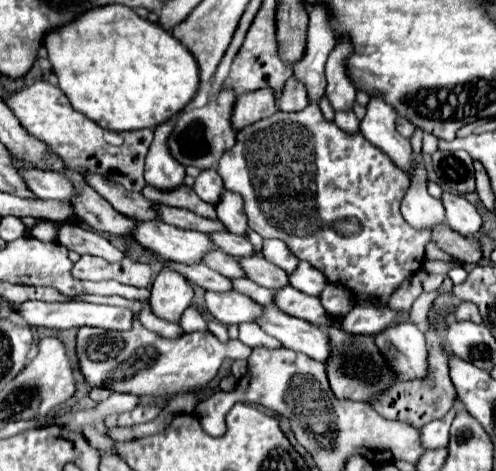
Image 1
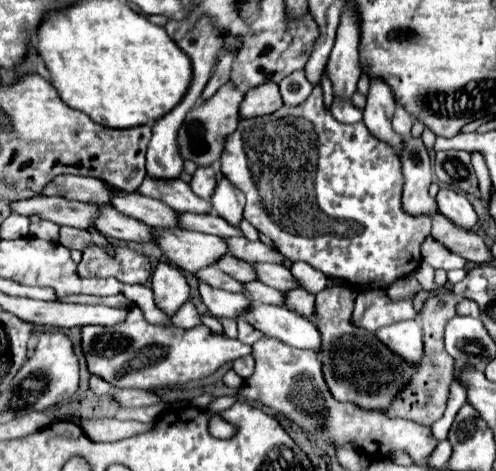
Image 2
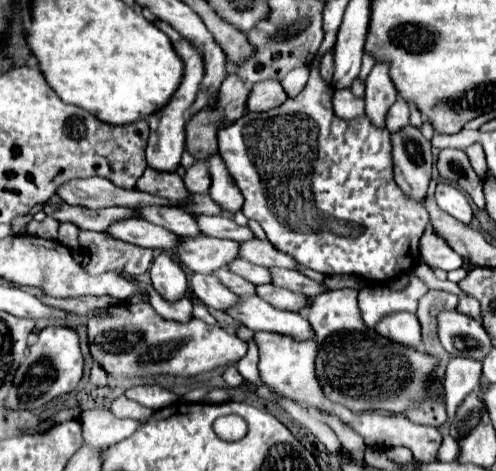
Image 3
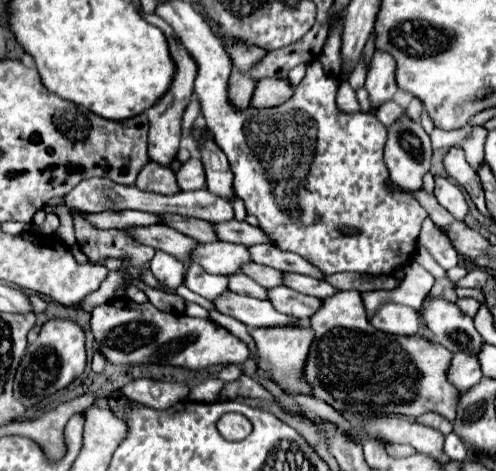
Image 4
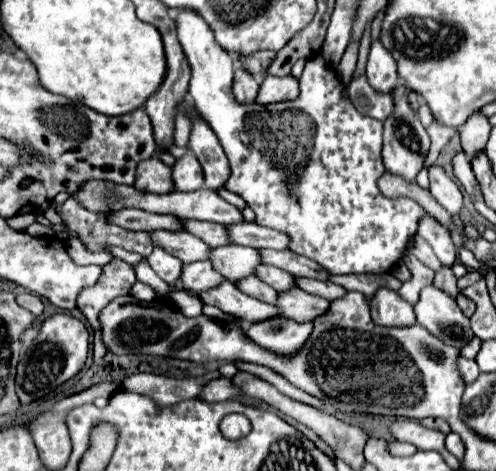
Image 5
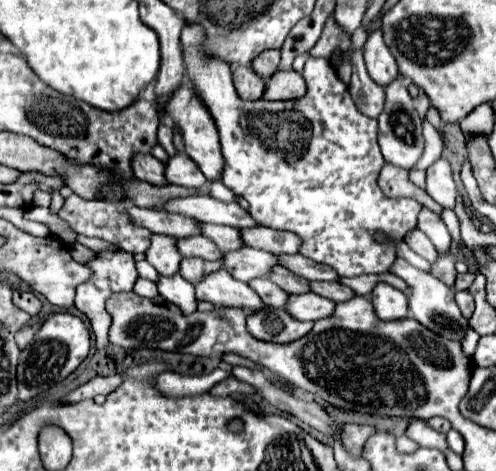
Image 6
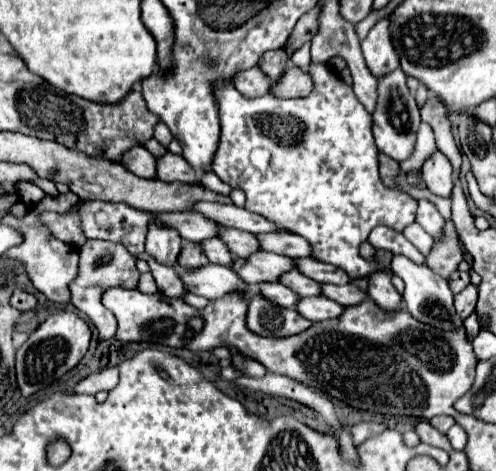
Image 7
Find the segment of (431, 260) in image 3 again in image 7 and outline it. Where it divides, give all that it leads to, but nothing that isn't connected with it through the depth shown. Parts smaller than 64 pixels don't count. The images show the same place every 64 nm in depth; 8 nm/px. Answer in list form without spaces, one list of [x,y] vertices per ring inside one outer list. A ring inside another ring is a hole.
[[[420,198],[420,200],[418,200],[416,222],[418,222],[428,234],[432,234],[432,238],[440,238],[440,236],[442,236],[444,218],[440,216],[440,212],[436,210],[436,206],[434,206],[430,200],[426,200],[426,198]]]

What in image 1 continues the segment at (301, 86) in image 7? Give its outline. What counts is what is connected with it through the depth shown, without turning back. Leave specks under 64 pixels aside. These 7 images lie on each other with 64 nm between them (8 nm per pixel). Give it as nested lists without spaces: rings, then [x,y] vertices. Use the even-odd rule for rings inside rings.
[[[260,88],[254,92],[246,92],[240,94],[234,106],[234,114],[232,114],[232,124],[236,130],[272,116],[278,110],[278,102],[276,102],[276,92],[272,88]]]

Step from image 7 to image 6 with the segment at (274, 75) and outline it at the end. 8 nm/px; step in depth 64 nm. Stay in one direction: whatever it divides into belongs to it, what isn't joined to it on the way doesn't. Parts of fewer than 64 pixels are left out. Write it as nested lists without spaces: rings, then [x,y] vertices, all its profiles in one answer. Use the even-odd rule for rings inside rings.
[[[266,50],[254,60],[252,68],[256,68],[260,78],[268,82],[268,78],[272,78],[272,74],[278,70],[278,64],[280,64],[280,52],[278,50]]]

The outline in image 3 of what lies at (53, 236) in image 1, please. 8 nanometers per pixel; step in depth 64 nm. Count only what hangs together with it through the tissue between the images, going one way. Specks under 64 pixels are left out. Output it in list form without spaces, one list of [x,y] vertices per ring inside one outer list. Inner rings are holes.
[[[51,217],[42,221],[32,220],[27,227],[27,233],[44,239],[55,240],[58,235],[60,223]]]

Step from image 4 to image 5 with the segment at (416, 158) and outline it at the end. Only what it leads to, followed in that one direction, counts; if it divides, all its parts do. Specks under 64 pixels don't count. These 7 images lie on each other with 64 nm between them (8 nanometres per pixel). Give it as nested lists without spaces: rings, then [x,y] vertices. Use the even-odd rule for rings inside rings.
[[[398,84],[392,92],[390,92],[392,100],[394,100],[394,112],[382,122],[384,124],[384,144],[382,144],[382,160],[388,172],[392,174],[400,174],[406,180],[416,178],[416,174],[424,168],[424,158],[428,154],[430,148],[430,140],[428,134],[424,130],[424,126],[420,124],[420,118],[416,116],[416,112],[410,108],[410,102],[406,100],[406,88],[402,84]]]

